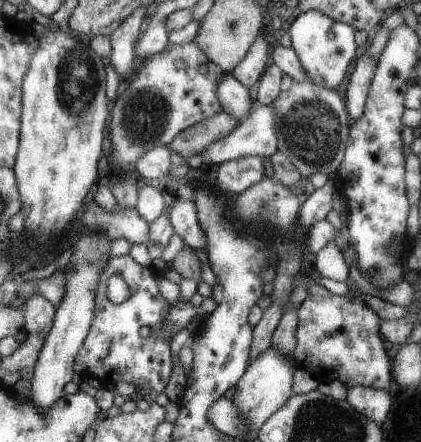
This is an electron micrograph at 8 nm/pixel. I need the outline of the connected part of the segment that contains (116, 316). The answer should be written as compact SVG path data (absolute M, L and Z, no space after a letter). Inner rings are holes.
M128 255L114 257L104 267L102 274L99 276L99 286L96 287L95 292L95 316L92 319L87 338L84 339L83 346L80 347L78 354L75 356L74 371L83 380L87 378L98 380L102 388L111 387L118 382L132 383L136 387L134 398L147 399L150 391L155 391L157 394L163 392L170 378L170 373L172 373L172 351L170 351L171 338L162 329L164 315L168 313L168 303L160 294L156 284L156 279L160 273L158 264L142 267ZM110 275L120 275L128 287L128 298L123 303L112 304L107 299L106 283ZM143 326L150 327L148 337L140 337L140 333L138 333Z

